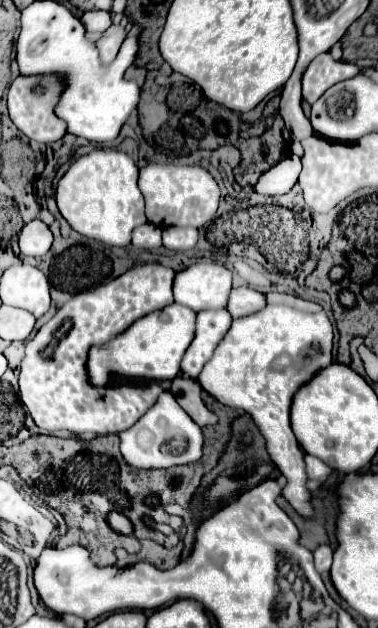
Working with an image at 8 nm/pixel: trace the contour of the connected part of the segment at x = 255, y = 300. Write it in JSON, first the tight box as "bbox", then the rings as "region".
{"bbox":[226,287,266,319],"region":[[[238,287],[238,289],[230,291],[226,309],[236,319],[236,317],[244,317],[244,315],[250,315],[250,313],[256,313],[264,305],[266,305],[266,299],[264,299],[264,295],[260,291],[250,289],[250,287]]]}

